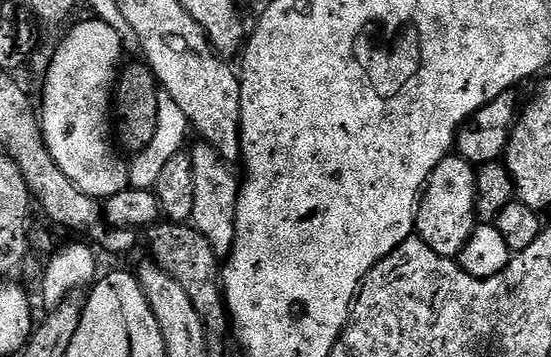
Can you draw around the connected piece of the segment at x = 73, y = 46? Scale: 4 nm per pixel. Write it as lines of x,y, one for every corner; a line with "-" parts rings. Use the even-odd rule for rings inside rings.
98,19
83,21
76,29
66,30
67,38
58,42
55,57
47,69
41,101
43,138
61,171
73,179
73,183
85,195
106,199
128,188
128,162
119,158
120,150
113,140
113,93
121,72
119,60
125,55
123,41
118,32

